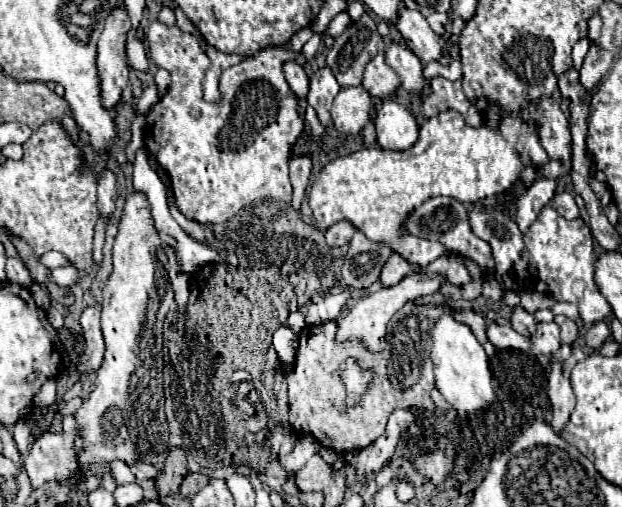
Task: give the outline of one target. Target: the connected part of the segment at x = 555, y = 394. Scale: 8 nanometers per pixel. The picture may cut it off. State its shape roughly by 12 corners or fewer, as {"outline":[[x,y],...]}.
{"outline":[[561,364],[549,374],[549,400],[553,412],[549,426],[561,434],[575,408],[569,380]]}

